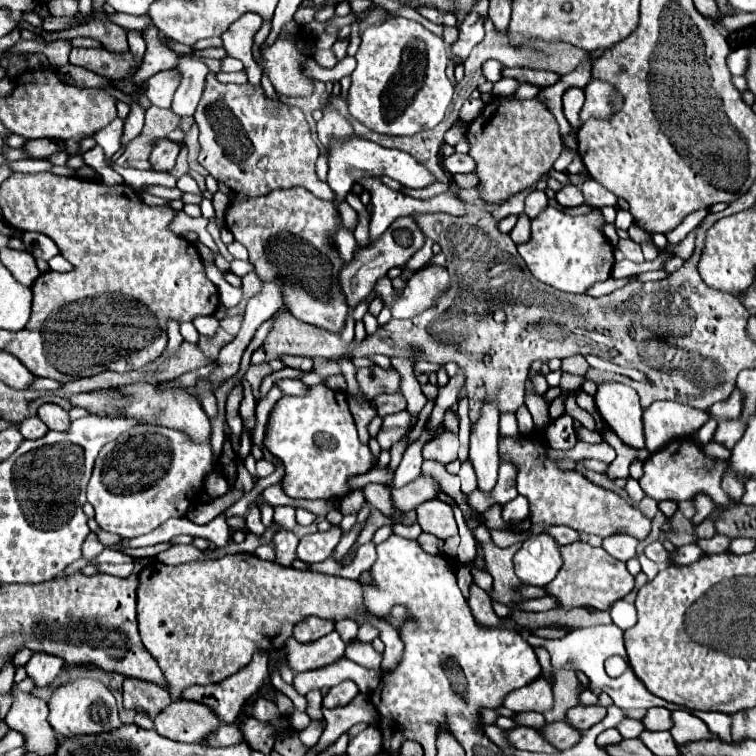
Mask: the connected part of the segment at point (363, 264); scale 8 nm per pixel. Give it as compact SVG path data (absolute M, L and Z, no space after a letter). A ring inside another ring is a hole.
M391 223L377 241L359 249L353 261L345 265L339 281L339 285L343 285L343 297L347 301L347 307L359 305L373 291L377 279L387 275L391 267L403 267L413 257L413 253L423 247L423 243L425 243L425 235L421 233L419 227L395 227L395 223Z

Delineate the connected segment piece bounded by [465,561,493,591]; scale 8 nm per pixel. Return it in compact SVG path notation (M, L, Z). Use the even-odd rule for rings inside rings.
M470 561L465 565L467 565L470 568L471 575L473 575L473 579L475 579L475 583L477 583L479 587L485 587L485 591L491 591L491 583L493 583L493 581L491 581L491 575L489 575L487 571L483 573L481 569L475 567L473 561Z

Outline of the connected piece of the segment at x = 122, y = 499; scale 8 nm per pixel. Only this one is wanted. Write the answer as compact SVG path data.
M139 425L107 443L93 467L87 485L87 501L95 509L95 521L101 529L121 539L139 537L157 529L171 517L183 517L189 505L195 505L203 490L203 477L211 469L213 449L209 443L193 443L185 433Z

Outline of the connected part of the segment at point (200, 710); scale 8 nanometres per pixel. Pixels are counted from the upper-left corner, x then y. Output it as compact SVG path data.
M175 701L155 719L155 731L171 741L201 743L211 731L217 729L217 715L203 703Z

